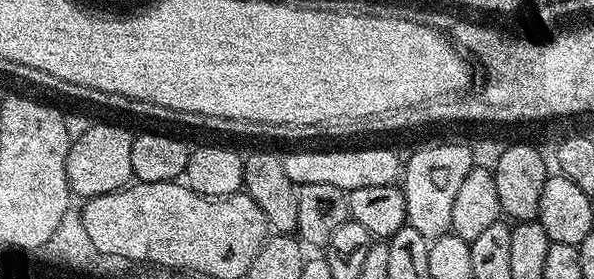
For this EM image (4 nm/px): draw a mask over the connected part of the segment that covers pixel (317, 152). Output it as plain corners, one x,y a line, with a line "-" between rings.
304,149
301,153
285,152
283,159
286,175
290,175
297,187
310,183
330,183
334,187
349,191
362,187
395,186
402,177
402,157
400,159
392,149

